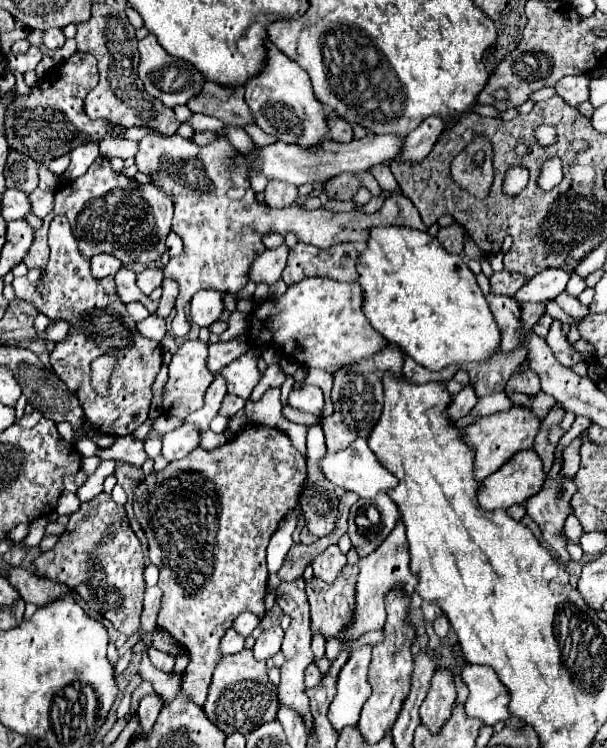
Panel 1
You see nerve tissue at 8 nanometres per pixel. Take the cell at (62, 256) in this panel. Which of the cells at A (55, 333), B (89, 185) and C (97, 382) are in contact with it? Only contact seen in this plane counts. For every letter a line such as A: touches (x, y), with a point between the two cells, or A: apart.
A: touches (68, 328)
B: touches (72, 234)
C: touches (109, 377)

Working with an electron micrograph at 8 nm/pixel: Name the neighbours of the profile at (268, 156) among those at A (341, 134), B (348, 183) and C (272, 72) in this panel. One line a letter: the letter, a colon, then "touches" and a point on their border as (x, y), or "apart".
A: touches (339, 141)
B: touches (337, 175)
C: touches (302, 146)

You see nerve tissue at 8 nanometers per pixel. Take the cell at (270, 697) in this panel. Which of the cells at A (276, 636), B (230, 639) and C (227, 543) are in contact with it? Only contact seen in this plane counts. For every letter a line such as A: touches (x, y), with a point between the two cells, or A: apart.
A: touches (254, 657)
B: touches (233, 653)
C: touches (210, 681)

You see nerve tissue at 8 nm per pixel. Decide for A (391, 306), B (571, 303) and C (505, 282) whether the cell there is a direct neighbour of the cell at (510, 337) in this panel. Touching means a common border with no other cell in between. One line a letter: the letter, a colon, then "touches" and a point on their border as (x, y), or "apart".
A: touches (493, 320)
B: apart
C: touches (502, 294)

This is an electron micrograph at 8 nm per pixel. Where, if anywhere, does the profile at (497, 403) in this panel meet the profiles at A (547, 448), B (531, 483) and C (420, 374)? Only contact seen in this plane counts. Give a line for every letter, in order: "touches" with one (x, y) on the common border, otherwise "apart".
A: apart
B: apart
C: apart

